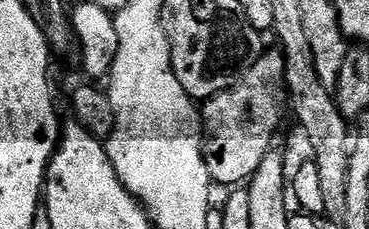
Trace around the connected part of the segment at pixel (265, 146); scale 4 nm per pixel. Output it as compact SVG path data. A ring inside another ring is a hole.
M281 50L259 54L241 79L201 104L202 156L215 184L242 185L253 179L260 161L275 146L274 134L282 123L282 107L274 100L270 83L277 79L279 82L285 74L286 59Z

